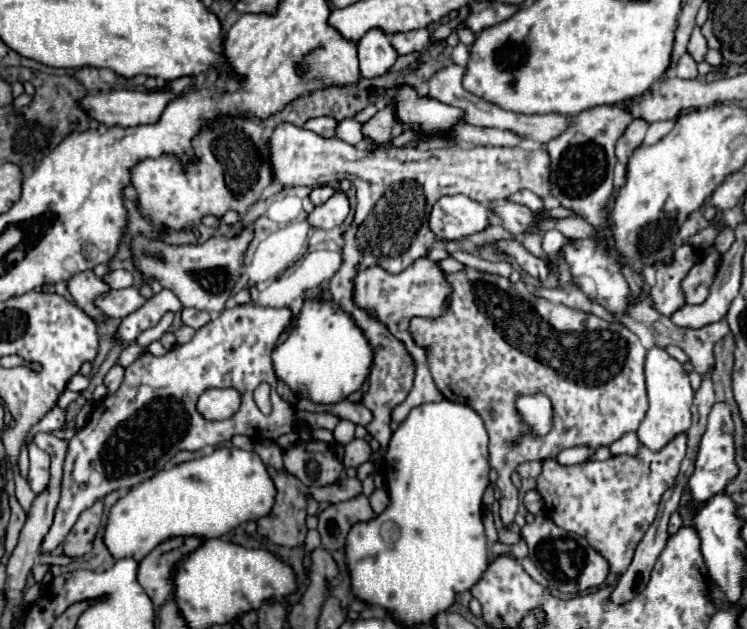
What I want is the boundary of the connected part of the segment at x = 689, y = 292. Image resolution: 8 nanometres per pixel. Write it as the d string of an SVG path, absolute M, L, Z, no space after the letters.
M712 245L708 249L702 249L700 259L692 265L688 275L680 283L686 303L698 305L698 303L706 301L706 297L710 293L710 285L714 281L716 265L720 260L721 254Z

